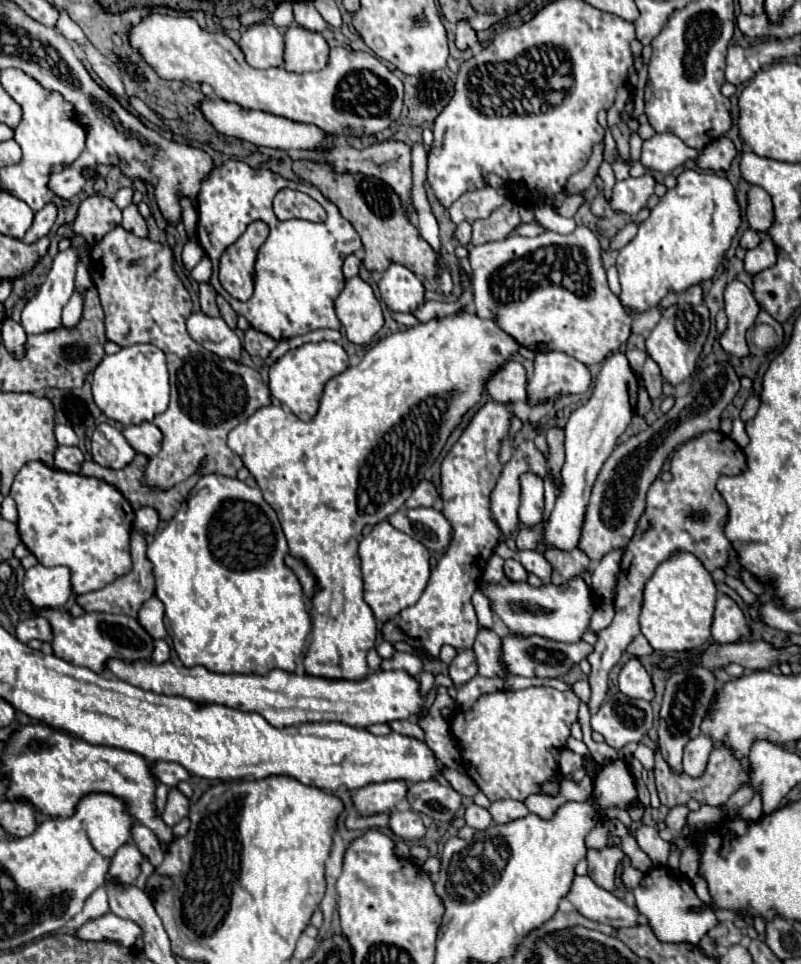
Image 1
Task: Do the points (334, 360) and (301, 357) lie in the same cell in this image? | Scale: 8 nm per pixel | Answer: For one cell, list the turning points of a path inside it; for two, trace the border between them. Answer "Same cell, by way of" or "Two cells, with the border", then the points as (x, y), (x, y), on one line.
Same cell, by way of (337, 355), (326, 353)

